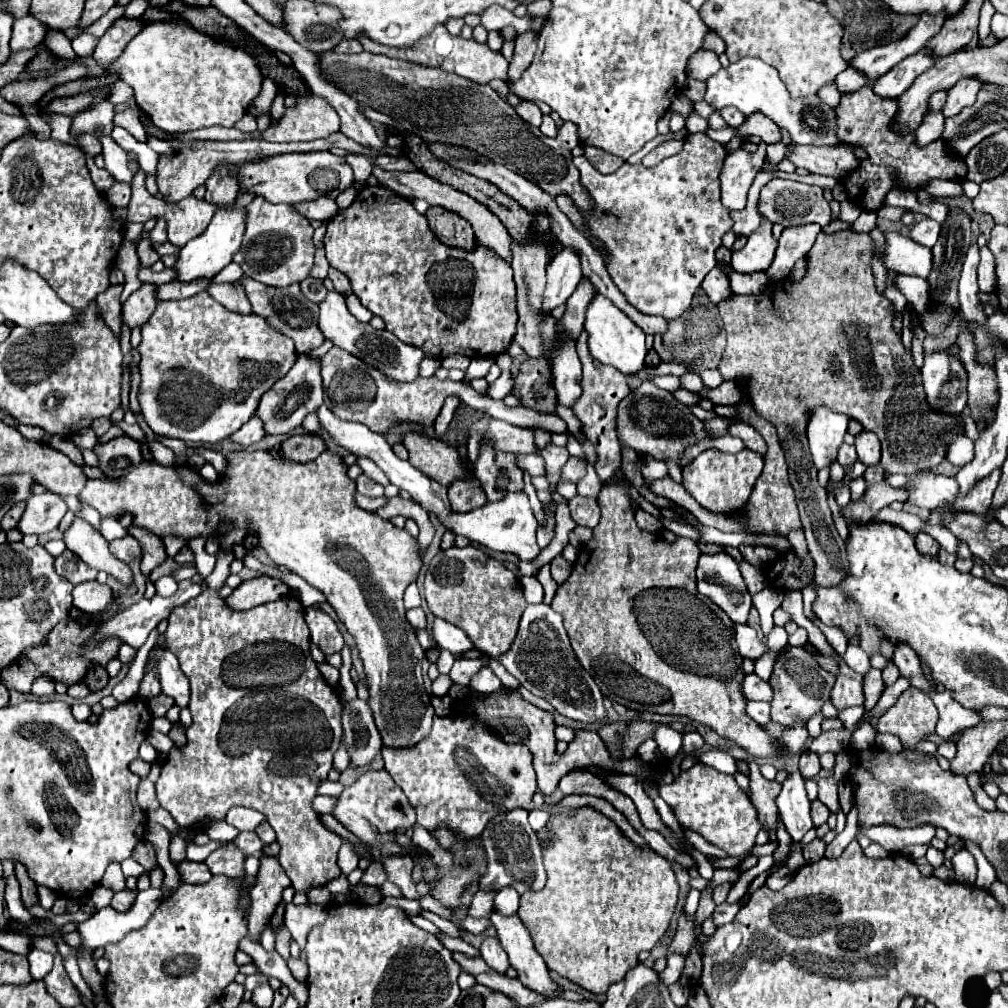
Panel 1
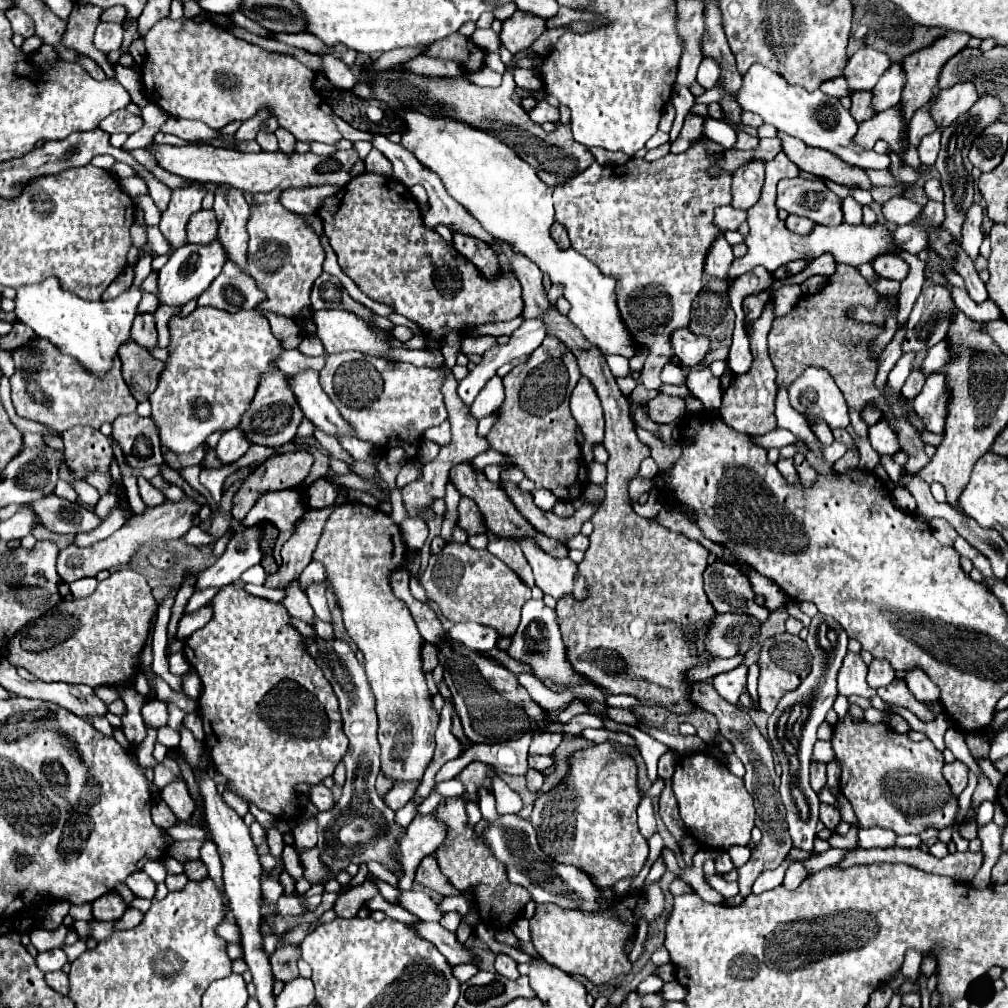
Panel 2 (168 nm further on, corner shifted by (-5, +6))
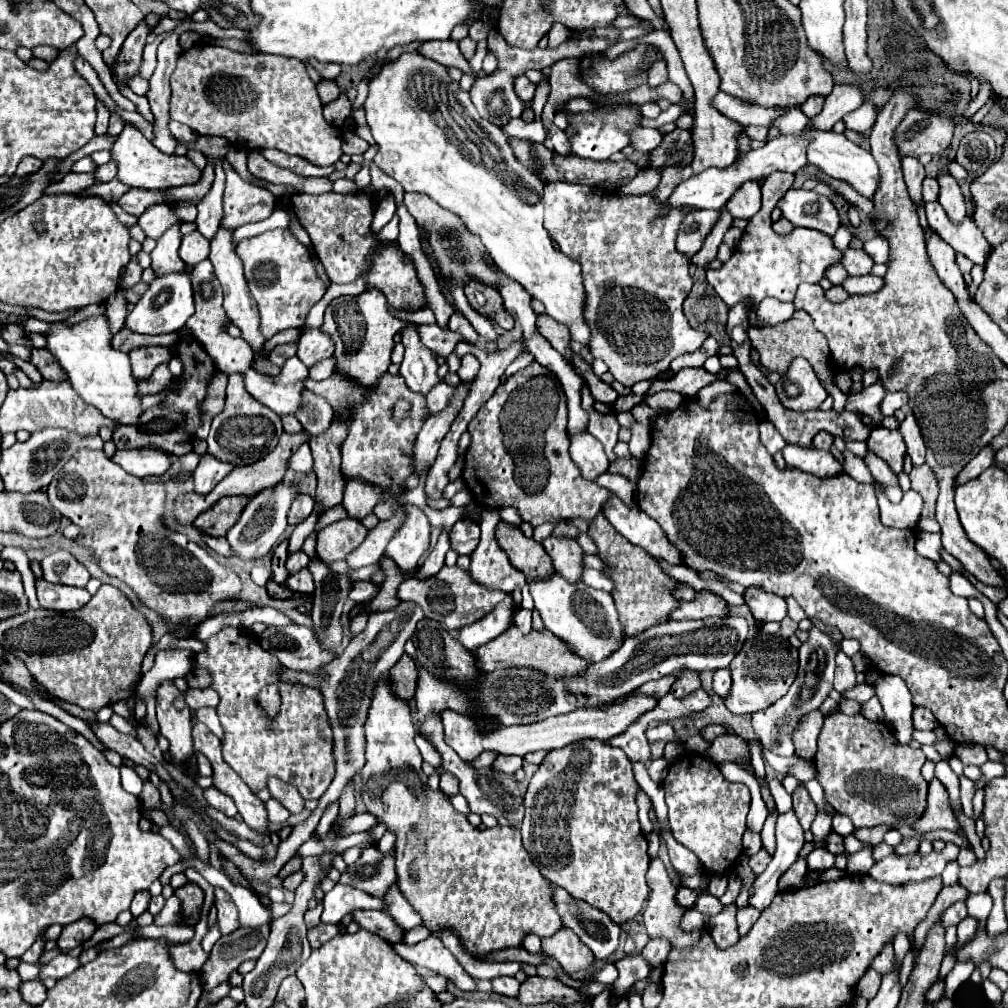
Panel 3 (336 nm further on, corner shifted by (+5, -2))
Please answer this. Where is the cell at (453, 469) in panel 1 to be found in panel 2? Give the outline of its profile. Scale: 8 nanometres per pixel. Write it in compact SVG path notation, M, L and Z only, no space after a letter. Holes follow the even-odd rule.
M462 462L462 464L454 466L454 468L450 470L450 480L452 480L452 484L460 490L462 496L468 496L468 498L472 498L472 500L478 504L478 508L482 510L482 514L484 514L484 518L486 518L486 526L488 526L488 530L490 530L492 534L506 536L506 538L534 538L534 542L538 542L538 546L540 546L546 554L550 554L550 556L554 556L554 558L566 558L566 556L568 556L568 548L566 548L564 544L560 544L560 542L556 542L556 540L552 540L552 538L548 538L548 536L536 532L528 522L526 522L526 526L524 526L524 520L526 520L526 518L522 518L522 514L518 514L516 506L510 502L510 498L506 498L506 494L500 490L500 486L488 482L482 472L474 472L468 462Z

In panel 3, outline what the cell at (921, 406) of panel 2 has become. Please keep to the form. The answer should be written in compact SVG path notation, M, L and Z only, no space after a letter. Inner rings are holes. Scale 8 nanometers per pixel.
M908 412L908 414L906 414L904 422L900 424L900 434L904 436L904 442L906 442L908 454L912 456L914 466L924 464L926 446L924 446L924 440L922 440L922 434L920 434L920 426L918 426L918 422L916 422L914 412Z

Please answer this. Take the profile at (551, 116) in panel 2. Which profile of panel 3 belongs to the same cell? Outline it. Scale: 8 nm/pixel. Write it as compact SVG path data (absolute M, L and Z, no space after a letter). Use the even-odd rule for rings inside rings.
M550 124L550 126L548 126L548 136L550 136L556 152L560 152L560 154L568 154L568 152L570 152L570 150L568 150L568 138L566 138L564 130L560 130L558 126Z

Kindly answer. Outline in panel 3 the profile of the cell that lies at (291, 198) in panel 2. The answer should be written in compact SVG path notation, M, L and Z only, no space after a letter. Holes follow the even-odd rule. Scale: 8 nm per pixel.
M222 158L222 168L226 172L224 226L232 226L234 230L246 222L264 220L276 210L276 196L272 192L244 182L226 158Z

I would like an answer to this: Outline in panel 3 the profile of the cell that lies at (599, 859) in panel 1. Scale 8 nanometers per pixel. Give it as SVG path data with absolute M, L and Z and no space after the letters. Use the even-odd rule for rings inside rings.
M560 928L548 938L542 938L542 952L552 956L566 974L588 970L594 964L592 950L568 928Z

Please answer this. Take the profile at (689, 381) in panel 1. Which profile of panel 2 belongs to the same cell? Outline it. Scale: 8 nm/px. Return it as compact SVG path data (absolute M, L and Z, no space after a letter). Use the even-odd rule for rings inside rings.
M668 364L668 366L662 370L660 380L666 382L666 384L684 384L684 382L686 382L686 378L684 378L684 368L682 368L682 366L676 366L676 364Z

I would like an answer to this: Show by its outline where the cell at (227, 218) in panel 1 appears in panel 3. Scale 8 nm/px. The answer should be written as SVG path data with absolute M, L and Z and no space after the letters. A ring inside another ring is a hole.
M184 268L180 272L170 272L156 276L150 282L150 288L134 306L132 314L126 318L126 326L140 334L168 334L180 330L186 320L194 314L194 292L192 292L192 270Z

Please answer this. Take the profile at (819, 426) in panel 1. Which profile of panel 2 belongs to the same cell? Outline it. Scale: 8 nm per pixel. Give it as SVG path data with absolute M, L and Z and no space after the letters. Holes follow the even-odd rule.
M806 368L788 388L790 406L808 418L820 418L830 428L850 424L848 404L828 370Z

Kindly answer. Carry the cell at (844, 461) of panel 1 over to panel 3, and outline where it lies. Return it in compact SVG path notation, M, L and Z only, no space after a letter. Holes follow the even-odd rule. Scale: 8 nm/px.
M822 430L822 432L818 432L818 434L814 436L812 444L814 444L814 448L820 448L820 450L830 450L830 448L832 448L832 444L834 444L834 436Z

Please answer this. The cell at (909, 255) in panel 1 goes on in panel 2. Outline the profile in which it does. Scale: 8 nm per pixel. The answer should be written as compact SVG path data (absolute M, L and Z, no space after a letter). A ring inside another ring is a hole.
M780 152L772 162L766 162L766 182L762 188L762 196L758 200L756 206L752 206L748 210L748 226L750 226L750 234L746 236L746 246L748 252L742 258L736 258L726 274L726 280L734 280L746 272L750 272L754 266L764 266L770 274L774 274L780 266L792 262L792 260L812 260L818 258L822 254L832 254L836 264L850 264L850 266L858 266L864 262L872 262L878 254L888 254L888 252L896 252L896 244L892 238L892 232L882 226L850 226L850 224L840 224L840 226L814 226L814 230L810 234L794 234L790 230L786 230L784 222L778 218L778 208L776 207L777 184L782 178L798 178L800 170L798 166L788 160L788 156L784 152Z

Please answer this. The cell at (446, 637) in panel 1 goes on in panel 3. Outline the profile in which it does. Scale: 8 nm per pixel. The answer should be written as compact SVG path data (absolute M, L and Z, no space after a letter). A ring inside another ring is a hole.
M508 596L504 602L500 602L500 606L496 606L496 610L492 610L492 614L488 614L488 618L482 618L480 622L476 622L476 626L464 626L460 630L458 642L470 652L492 642L502 632L506 632L512 610L514 610L512 596Z

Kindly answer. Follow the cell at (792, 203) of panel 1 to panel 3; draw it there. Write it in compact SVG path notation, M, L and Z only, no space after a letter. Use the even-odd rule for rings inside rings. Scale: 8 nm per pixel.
M790 188L778 200L778 208L782 210L782 216L794 226L814 228L828 236L834 236L836 228L840 226L840 216L834 204L816 192Z

